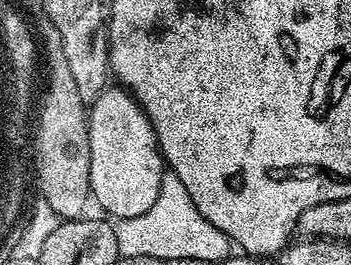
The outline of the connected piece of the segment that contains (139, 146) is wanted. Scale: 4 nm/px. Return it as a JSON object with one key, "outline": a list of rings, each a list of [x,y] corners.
{"outline":[[[117,84],[106,86],[88,107],[87,113],[91,158],[89,193],[92,201],[98,202],[113,220],[143,216],[143,212],[155,204],[155,196],[159,196],[163,173],[163,159],[149,117],[133,95]]]}

